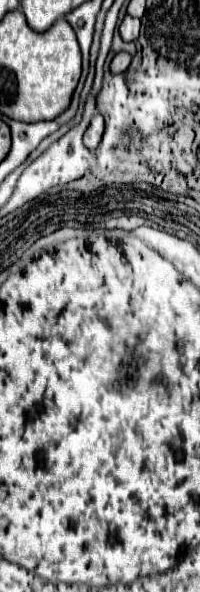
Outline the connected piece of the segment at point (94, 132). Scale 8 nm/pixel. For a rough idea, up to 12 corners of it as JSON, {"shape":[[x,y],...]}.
{"shape":[[103,116],[91,120],[83,142],[95,150],[105,130]]}

